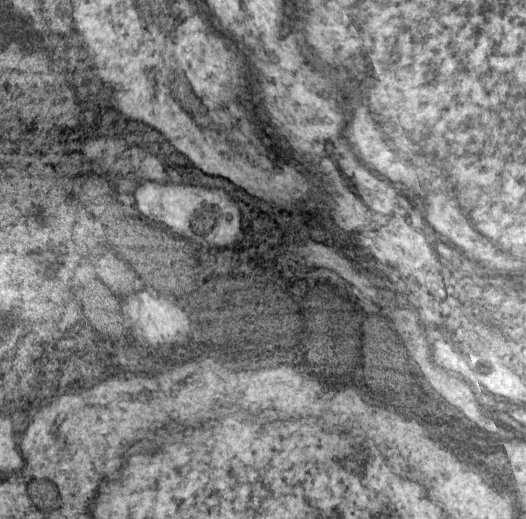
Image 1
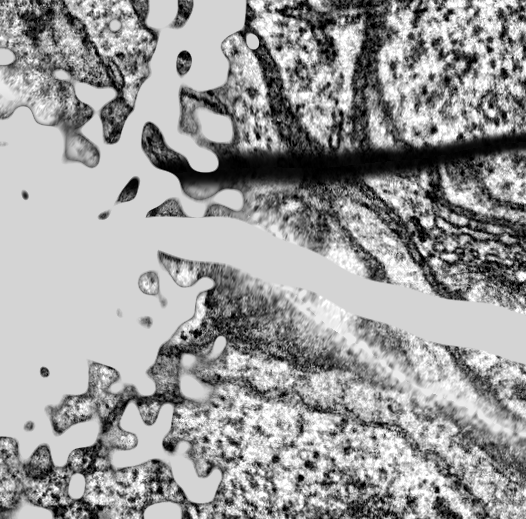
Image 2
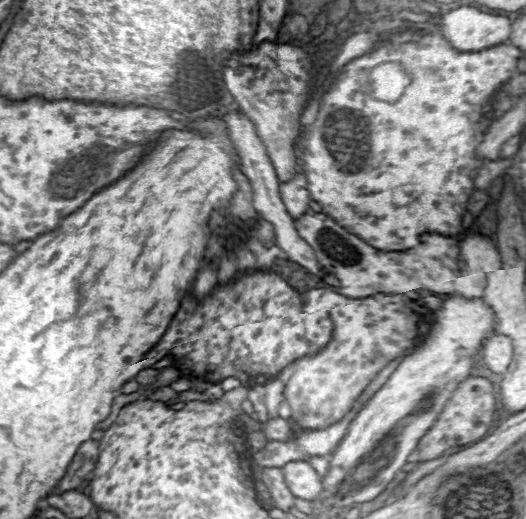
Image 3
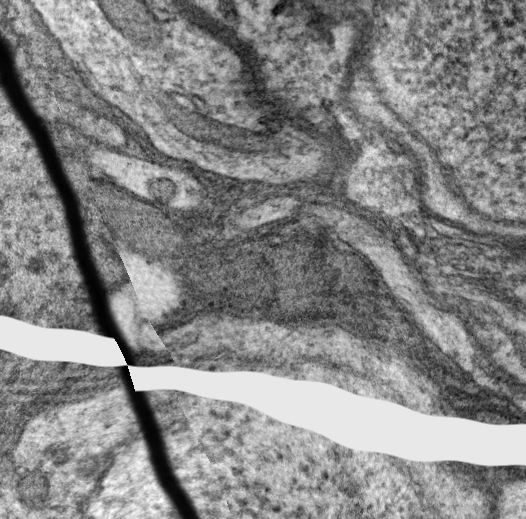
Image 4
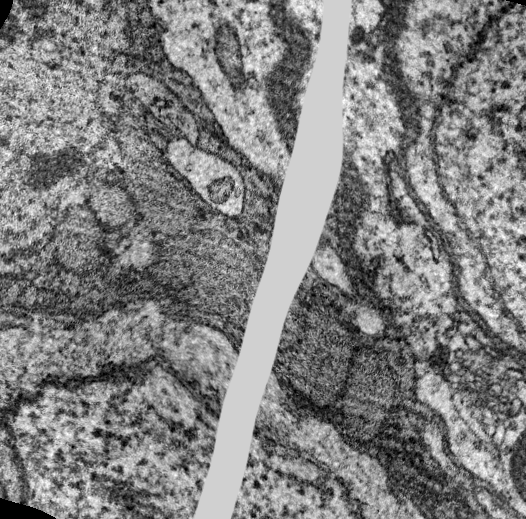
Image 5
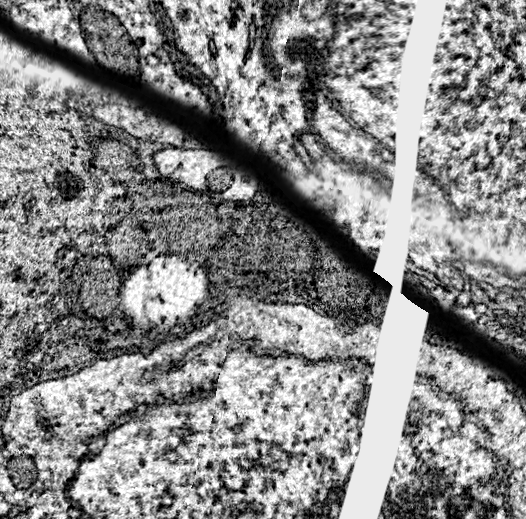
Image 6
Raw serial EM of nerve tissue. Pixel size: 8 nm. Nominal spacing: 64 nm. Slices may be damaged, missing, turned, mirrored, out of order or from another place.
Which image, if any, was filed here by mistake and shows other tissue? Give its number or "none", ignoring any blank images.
3

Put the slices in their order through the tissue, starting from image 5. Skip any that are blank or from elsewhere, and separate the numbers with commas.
5, 1, 6, 4, 2

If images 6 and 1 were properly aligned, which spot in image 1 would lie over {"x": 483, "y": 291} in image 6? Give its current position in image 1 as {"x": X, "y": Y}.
{"x": 452, "y": 271}

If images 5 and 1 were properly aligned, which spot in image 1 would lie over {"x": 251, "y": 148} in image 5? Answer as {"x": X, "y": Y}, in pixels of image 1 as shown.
{"x": 230, "y": 168}

